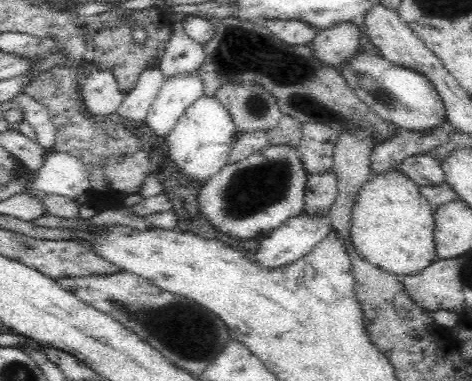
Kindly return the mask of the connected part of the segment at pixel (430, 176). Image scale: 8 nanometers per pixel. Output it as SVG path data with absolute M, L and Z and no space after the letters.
M413 155L403 159L397 168L418 186L434 186L446 181L442 165L431 156Z

